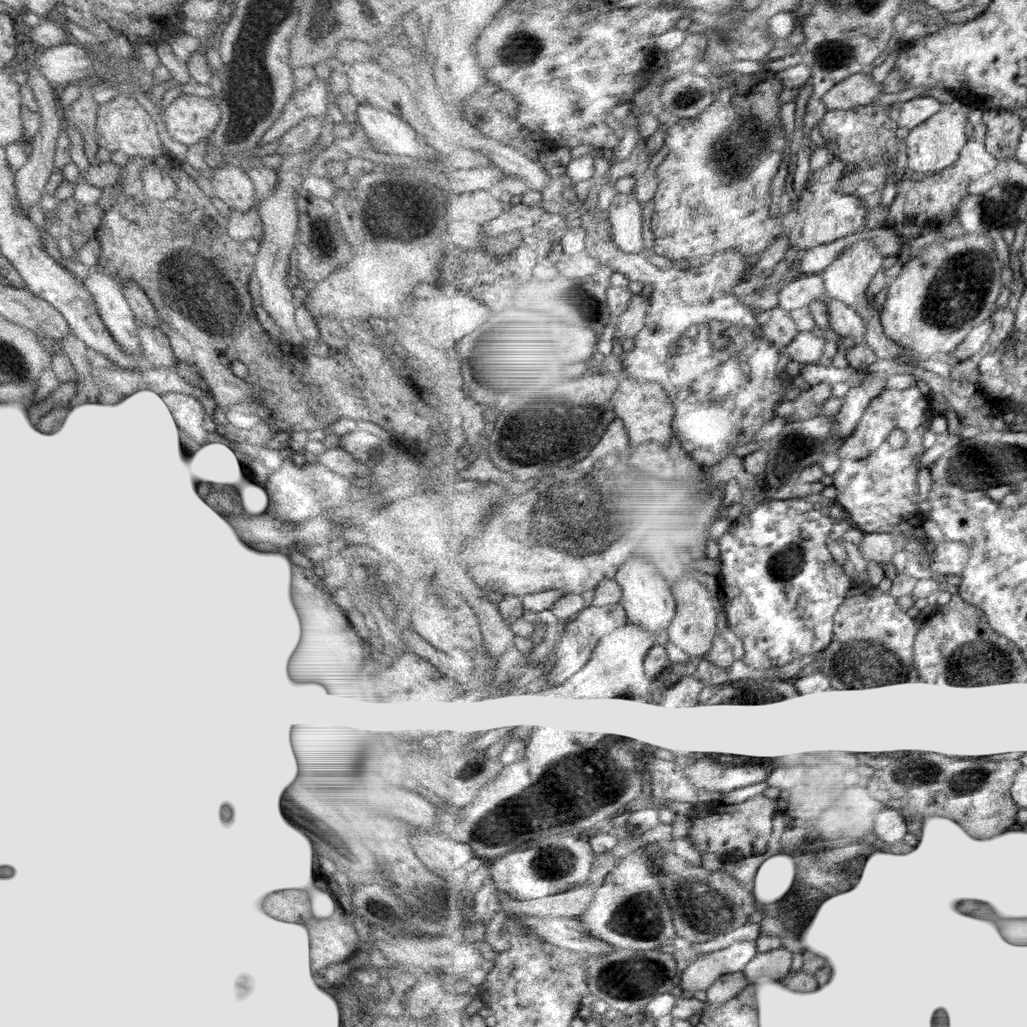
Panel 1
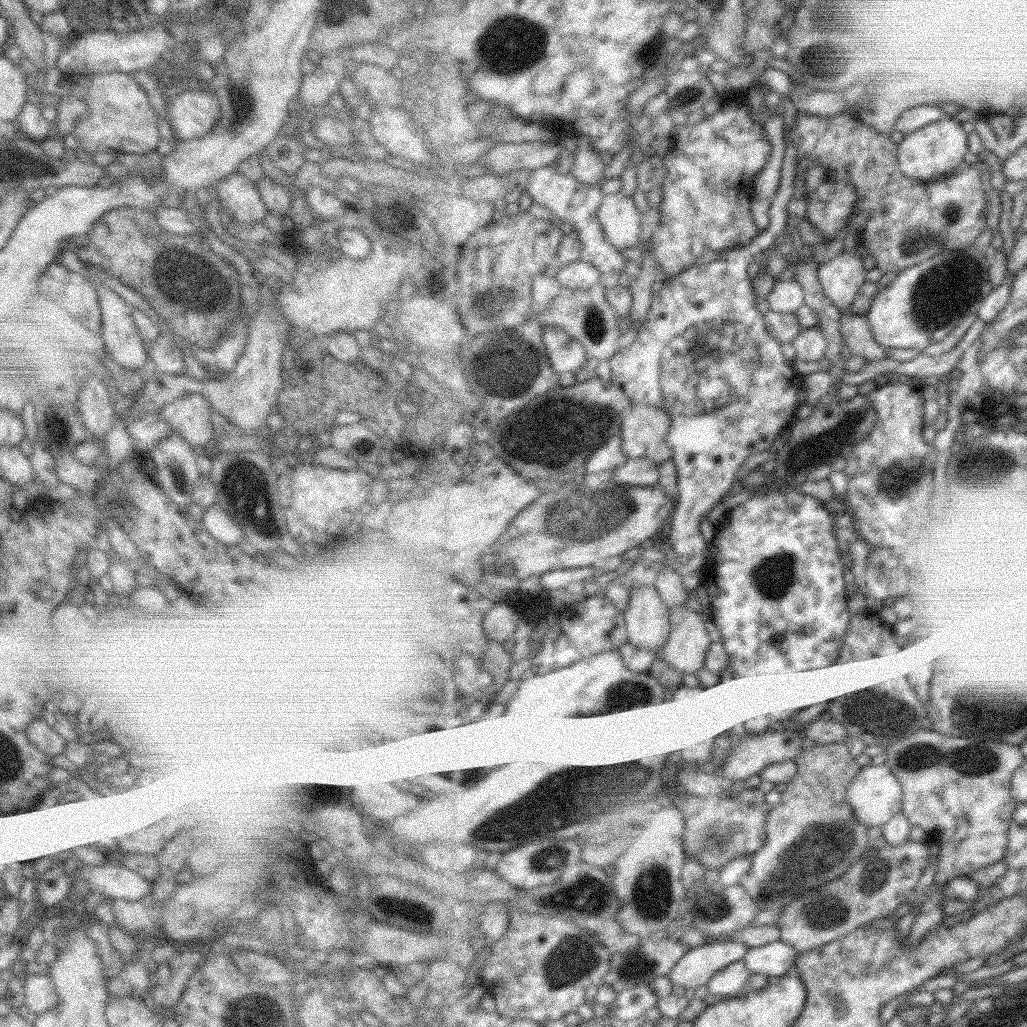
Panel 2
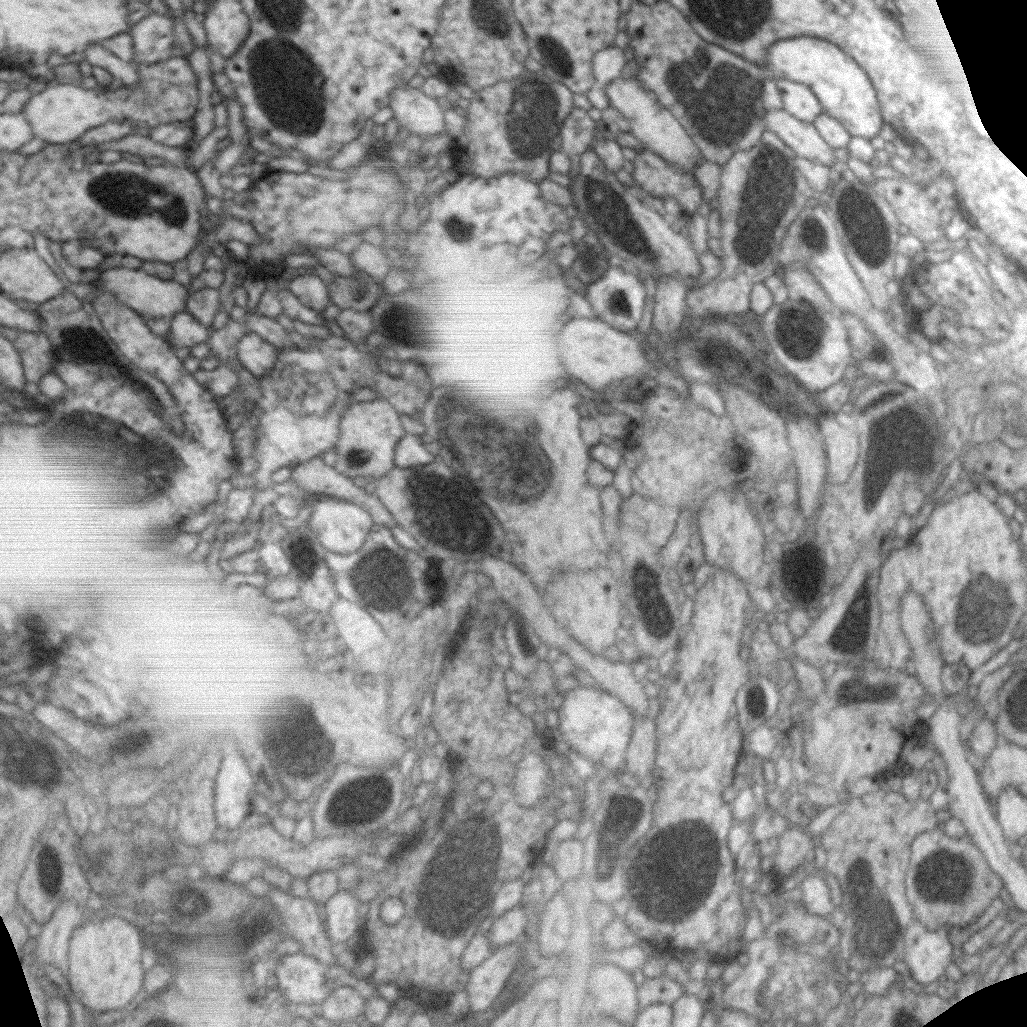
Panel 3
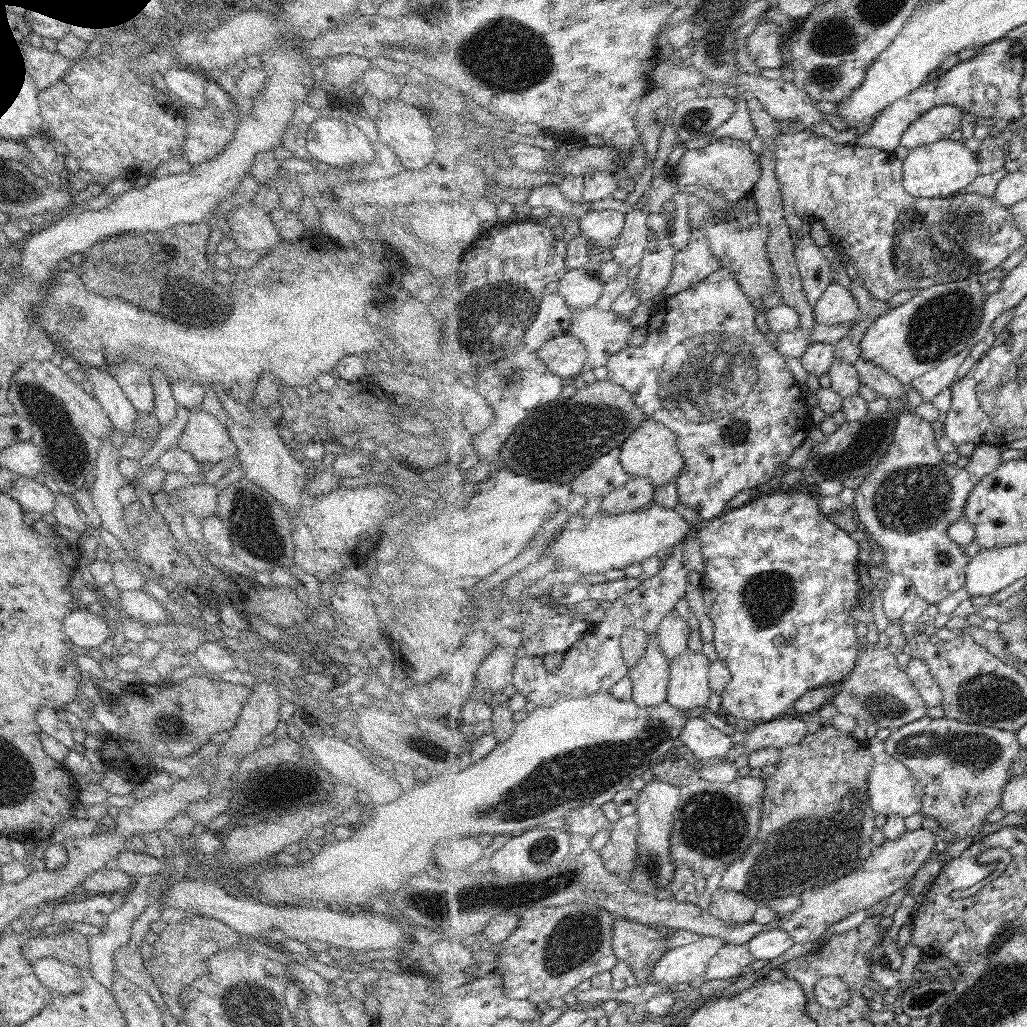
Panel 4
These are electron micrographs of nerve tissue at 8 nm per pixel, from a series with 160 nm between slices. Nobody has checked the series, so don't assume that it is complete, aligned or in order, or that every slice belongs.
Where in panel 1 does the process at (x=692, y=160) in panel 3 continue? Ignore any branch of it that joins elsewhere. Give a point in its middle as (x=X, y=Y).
(x=853, y=816)

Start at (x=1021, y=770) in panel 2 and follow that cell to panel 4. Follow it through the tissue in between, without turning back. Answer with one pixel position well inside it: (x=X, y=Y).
(x=1023, y=793)

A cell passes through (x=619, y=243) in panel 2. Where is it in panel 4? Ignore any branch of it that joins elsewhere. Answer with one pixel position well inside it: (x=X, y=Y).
(x=601, y=227)

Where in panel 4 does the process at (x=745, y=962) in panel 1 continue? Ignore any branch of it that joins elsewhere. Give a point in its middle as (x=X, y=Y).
(x=681, y=966)

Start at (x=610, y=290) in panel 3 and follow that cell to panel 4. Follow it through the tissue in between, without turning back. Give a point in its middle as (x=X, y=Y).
(x=702, y=741)

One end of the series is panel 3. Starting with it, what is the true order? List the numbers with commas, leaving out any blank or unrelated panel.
3, 1, 2, 4

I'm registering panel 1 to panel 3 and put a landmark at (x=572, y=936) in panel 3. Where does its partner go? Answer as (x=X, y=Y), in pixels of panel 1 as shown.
(x=105, y=371)

